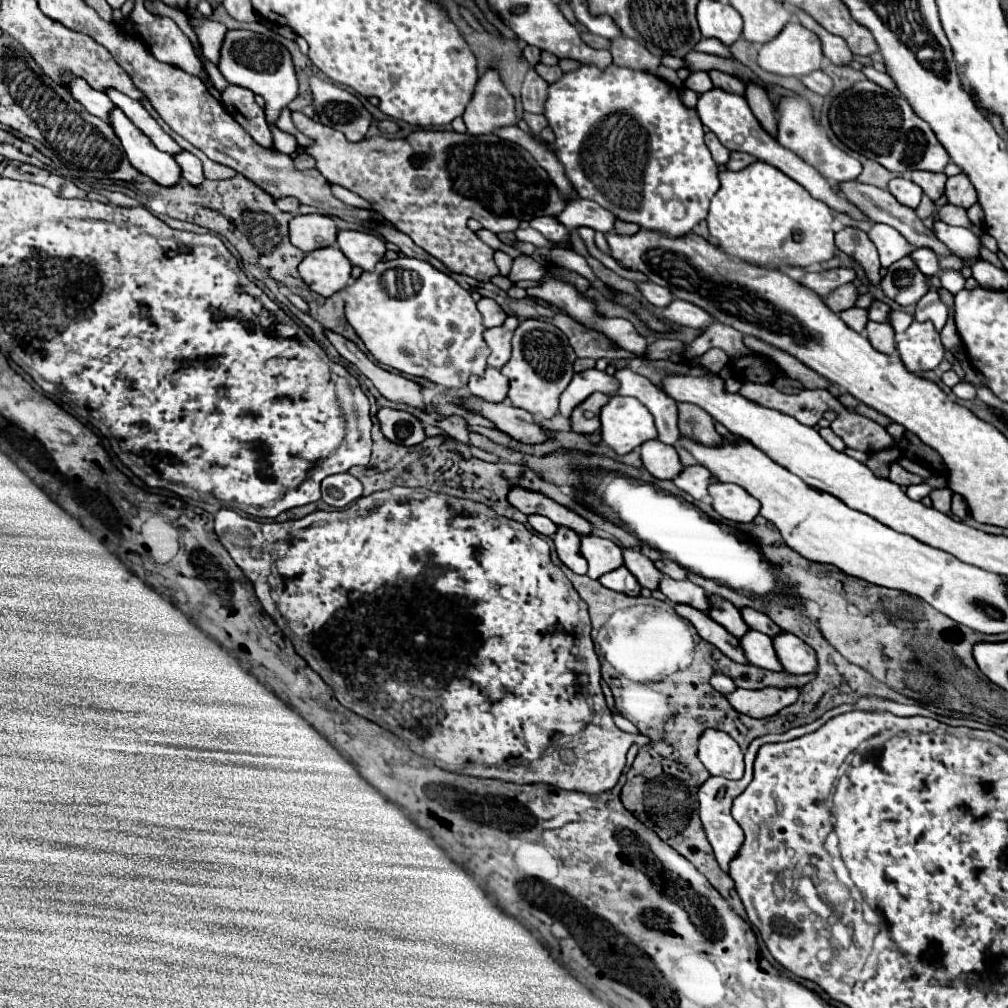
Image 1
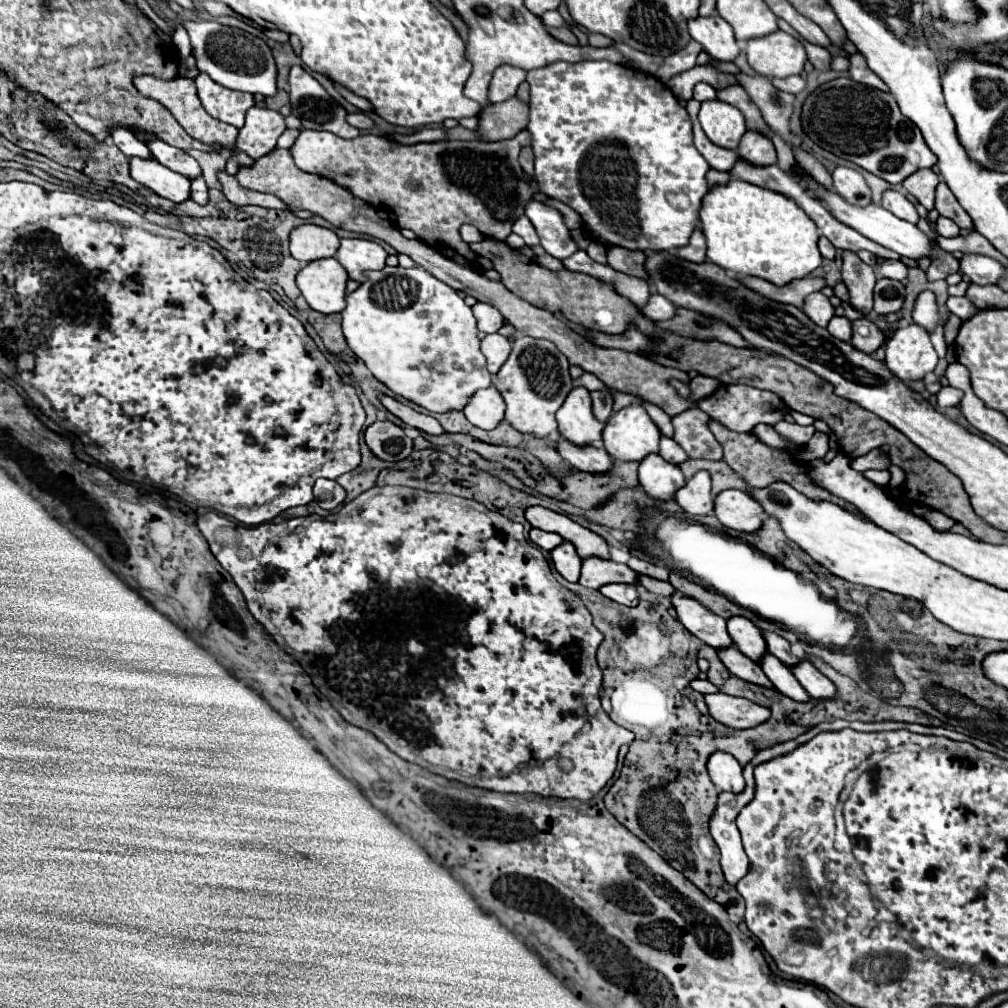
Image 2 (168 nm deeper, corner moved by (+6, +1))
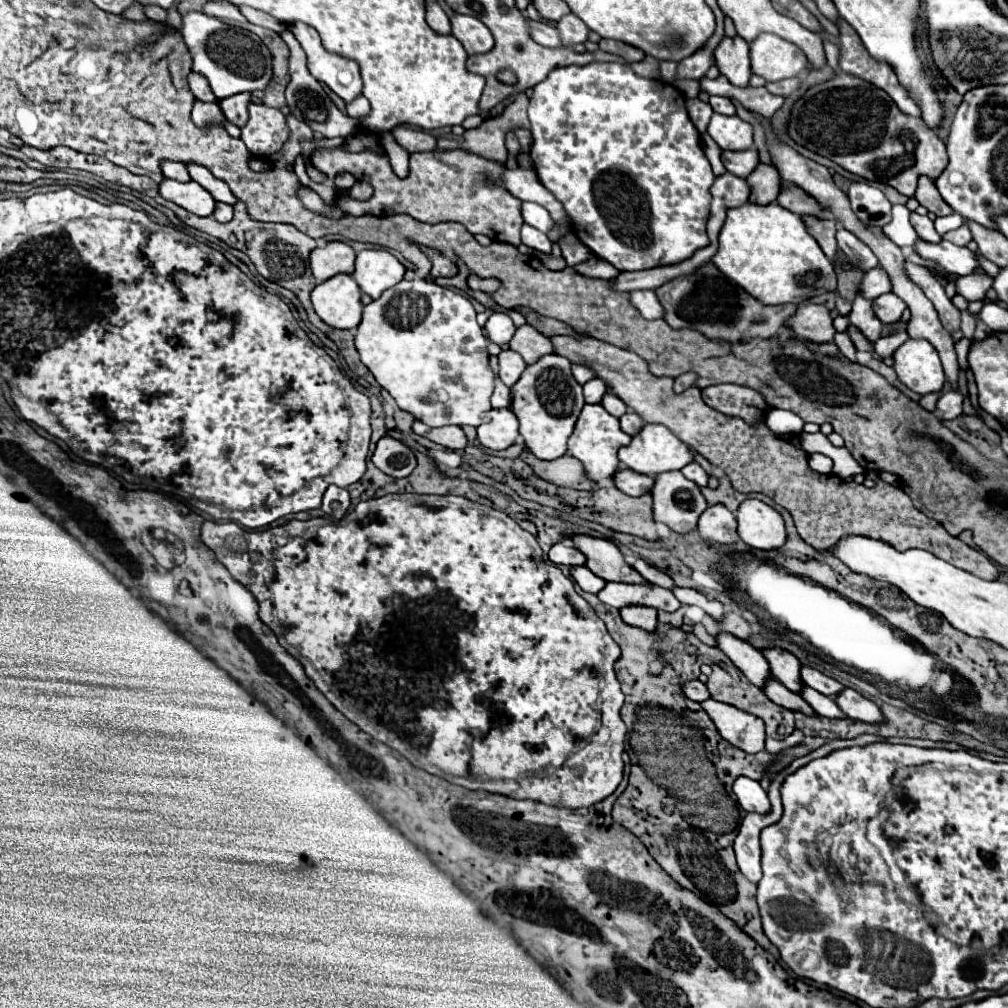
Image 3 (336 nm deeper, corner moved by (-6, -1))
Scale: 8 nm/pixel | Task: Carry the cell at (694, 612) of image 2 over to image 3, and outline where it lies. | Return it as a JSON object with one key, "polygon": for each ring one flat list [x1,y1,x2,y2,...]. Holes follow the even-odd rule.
{"polygon":[[719,634,717,642,719,642,719,648,731,658,731,662,747,676,751,684,765,688,767,680,773,678,767,658,763,658,759,650,749,646,749,642,739,640,731,634]]}

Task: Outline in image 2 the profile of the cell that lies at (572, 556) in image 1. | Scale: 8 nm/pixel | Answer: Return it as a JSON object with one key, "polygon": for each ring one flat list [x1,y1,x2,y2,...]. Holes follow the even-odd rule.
{"polygon":[[567,540,563,544,559,544,559,548,551,550,551,560,555,564,555,570,569,582,577,582,579,580,579,572,581,572,581,560,579,554,575,552,575,546,571,546]]}

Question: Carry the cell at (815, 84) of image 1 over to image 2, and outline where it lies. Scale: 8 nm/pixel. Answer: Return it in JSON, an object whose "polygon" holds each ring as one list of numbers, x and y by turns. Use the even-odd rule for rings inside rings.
{"polygon":[[789,76,789,78,775,78,773,86,783,90,783,92,791,92,791,94,799,94,801,90,805,90,807,80,803,76]]}

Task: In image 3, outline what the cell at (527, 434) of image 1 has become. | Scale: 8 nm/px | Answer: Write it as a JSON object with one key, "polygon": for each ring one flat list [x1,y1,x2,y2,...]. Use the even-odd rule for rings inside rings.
{"polygon":[[619,470,619,474,615,476,615,486,627,494,627,496,643,496,647,492,651,492,655,484,653,476,643,476,643,474,635,474,633,470]]}

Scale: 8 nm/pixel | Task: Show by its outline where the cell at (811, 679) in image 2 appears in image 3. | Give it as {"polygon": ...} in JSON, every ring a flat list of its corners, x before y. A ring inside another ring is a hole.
{"polygon":[[845,688,835,698,835,702,839,704,839,708,851,720,859,720,859,722,867,722,867,724,881,724,881,722,885,722,885,716,883,716,881,708,873,700,861,696,859,692,855,692,851,688]]}

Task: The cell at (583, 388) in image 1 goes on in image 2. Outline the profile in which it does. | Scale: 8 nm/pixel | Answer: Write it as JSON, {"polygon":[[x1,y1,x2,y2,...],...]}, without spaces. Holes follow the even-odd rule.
{"polygon":[[575,386,563,408,557,412,559,432,563,438,571,440,573,444,599,444,603,422,597,422,591,414,591,396,589,390,583,386]]}

